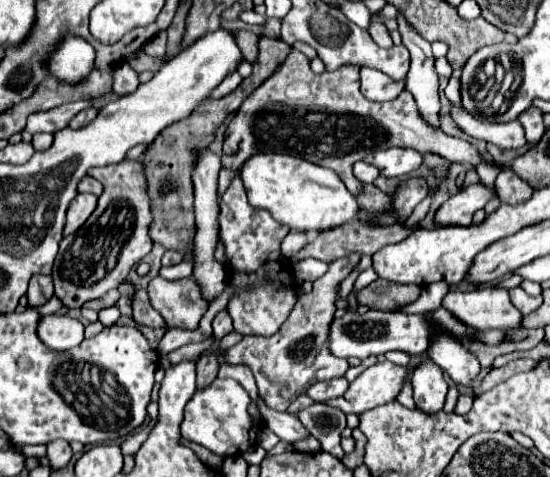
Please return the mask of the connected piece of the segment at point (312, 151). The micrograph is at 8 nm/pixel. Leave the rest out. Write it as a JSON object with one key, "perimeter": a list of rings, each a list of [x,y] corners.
{"perimeter":[[[292,48],[278,70],[244,98],[230,120],[224,138],[222,166],[238,170],[252,154],[260,152],[290,154],[334,170],[348,190],[358,196],[362,192],[362,182],[352,176],[352,164],[372,150],[408,146],[420,154],[432,150],[434,156],[474,168],[482,162],[490,162],[468,140],[432,130],[432,126],[420,118],[408,90],[394,102],[372,102],[364,98],[358,88],[358,70],[358,66],[344,66],[336,72],[314,74],[310,70],[310,60]]]}

